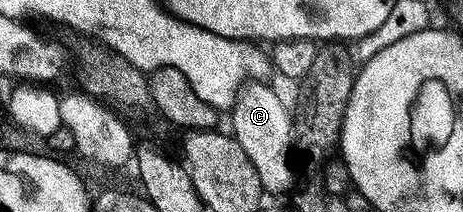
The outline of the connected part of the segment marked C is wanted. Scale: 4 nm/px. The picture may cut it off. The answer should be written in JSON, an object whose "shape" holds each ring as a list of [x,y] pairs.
{"shape":[[[253,80],[241,87],[239,96],[230,110],[230,115],[232,114],[230,132],[250,158],[265,193],[278,196],[290,191],[294,184],[294,170],[290,160],[294,144],[292,136],[294,124],[290,110],[288,114],[279,94],[266,85],[268,84],[263,81]]]}

